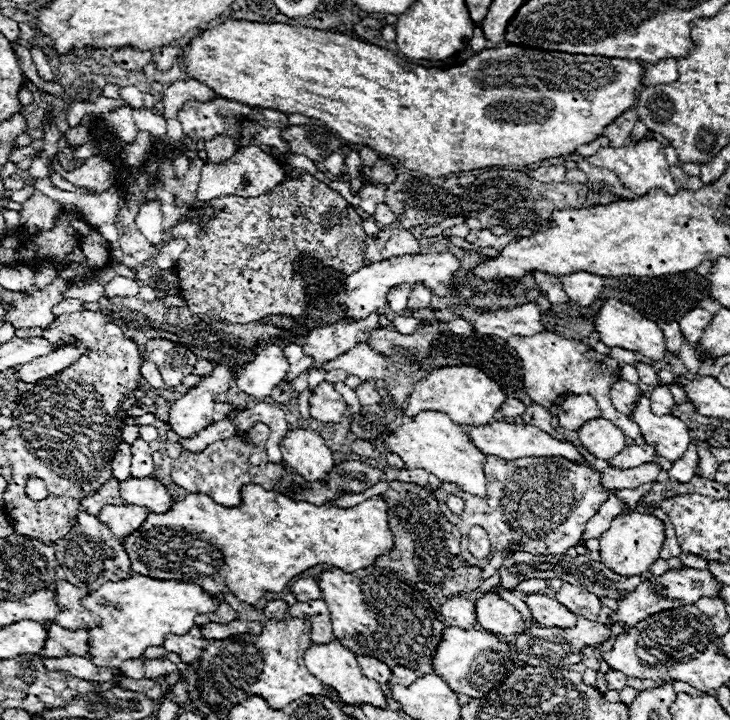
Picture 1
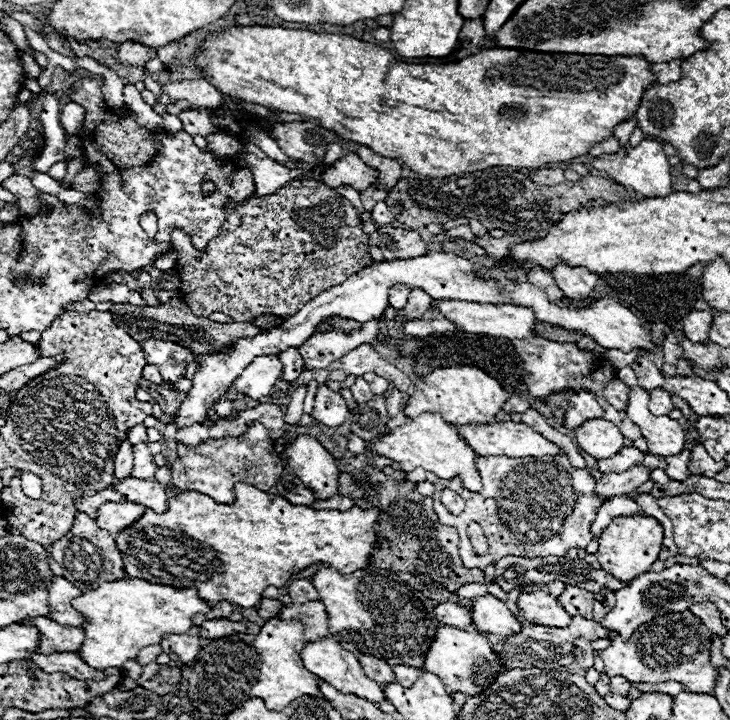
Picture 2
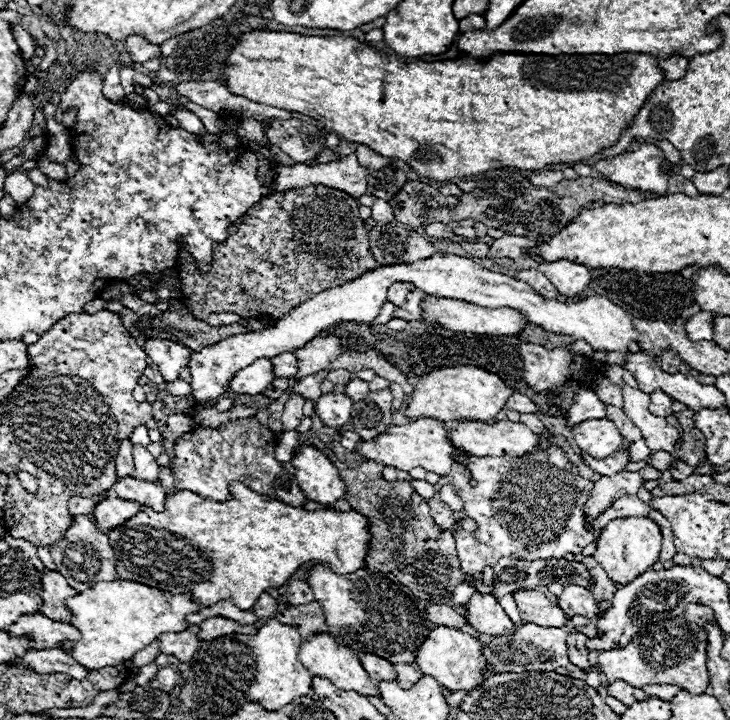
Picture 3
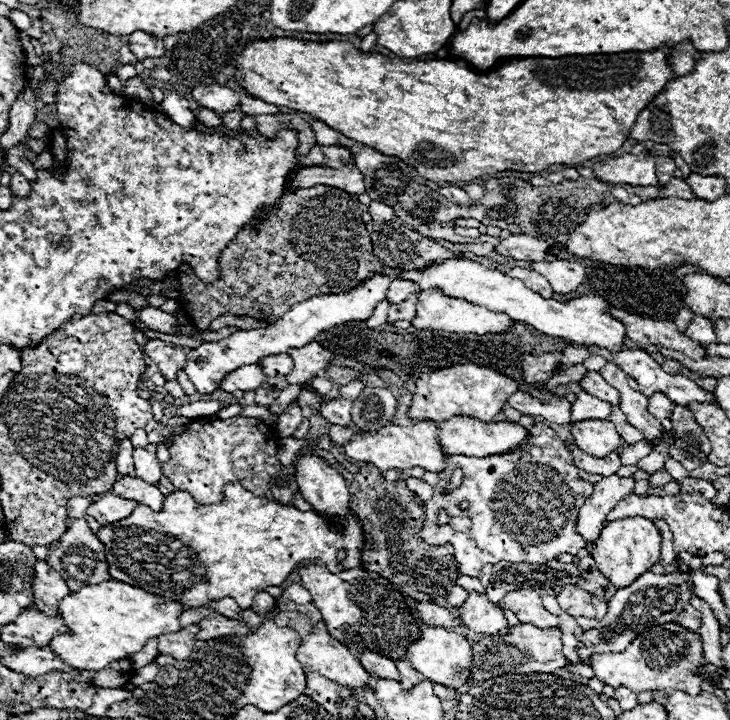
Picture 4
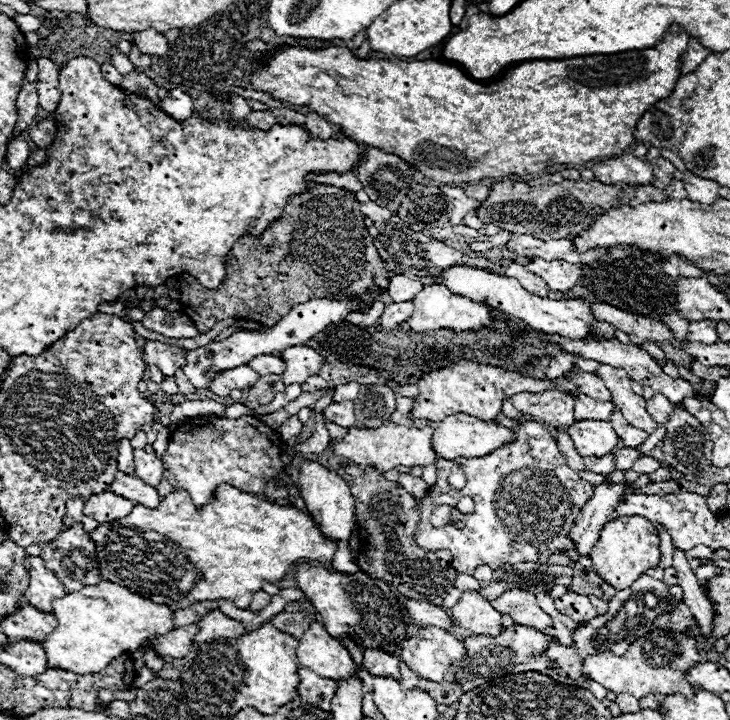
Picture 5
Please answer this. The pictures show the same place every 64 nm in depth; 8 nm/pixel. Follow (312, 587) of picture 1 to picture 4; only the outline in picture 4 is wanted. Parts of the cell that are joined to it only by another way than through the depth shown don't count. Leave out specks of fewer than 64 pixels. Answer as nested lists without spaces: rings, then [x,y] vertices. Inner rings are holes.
[[[292,584],[292,586],[288,586],[284,590],[282,600],[290,600],[294,604],[310,604],[312,602],[312,596],[310,596],[310,592],[302,584]]]

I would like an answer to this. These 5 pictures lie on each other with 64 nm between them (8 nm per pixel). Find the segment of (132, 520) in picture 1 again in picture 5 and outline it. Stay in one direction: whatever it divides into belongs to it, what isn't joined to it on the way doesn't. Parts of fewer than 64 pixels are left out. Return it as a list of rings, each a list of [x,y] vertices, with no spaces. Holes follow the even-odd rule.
[[[102,492],[102,494],[92,494],[86,504],[84,504],[84,514],[98,520],[100,524],[120,520],[132,512],[136,502],[126,500],[116,496],[114,492]]]

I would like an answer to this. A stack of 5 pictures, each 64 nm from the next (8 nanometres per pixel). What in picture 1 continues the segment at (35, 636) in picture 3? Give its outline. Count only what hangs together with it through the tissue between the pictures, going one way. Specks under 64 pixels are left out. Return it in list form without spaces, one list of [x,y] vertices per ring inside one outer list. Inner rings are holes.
[[[44,622],[48,626],[48,640],[42,654],[46,658],[62,658],[64,654],[88,658],[88,630],[66,630],[54,622]]]

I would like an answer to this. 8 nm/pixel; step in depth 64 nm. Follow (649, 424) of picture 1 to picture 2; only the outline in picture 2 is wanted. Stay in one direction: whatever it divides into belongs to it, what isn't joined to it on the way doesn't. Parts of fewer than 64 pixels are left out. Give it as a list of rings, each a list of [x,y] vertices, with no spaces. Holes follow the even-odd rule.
[[[640,386],[632,388],[630,400],[628,400],[628,418],[636,422],[636,426],[642,428],[642,436],[648,444],[648,452],[656,456],[676,456],[686,446],[686,430],[678,420],[672,420],[670,416],[654,416],[648,410],[650,394],[642,390]]]

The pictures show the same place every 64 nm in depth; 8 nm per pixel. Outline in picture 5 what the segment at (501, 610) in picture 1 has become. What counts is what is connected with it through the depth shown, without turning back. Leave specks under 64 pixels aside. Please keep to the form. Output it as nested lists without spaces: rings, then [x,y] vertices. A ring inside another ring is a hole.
[[[476,590],[464,592],[460,602],[450,608],[450,616],[458,626],[474,634],[496,636],[504,630],[500,622],[502,614],[494,610],[492,604],[486,598],[482,598]]]

